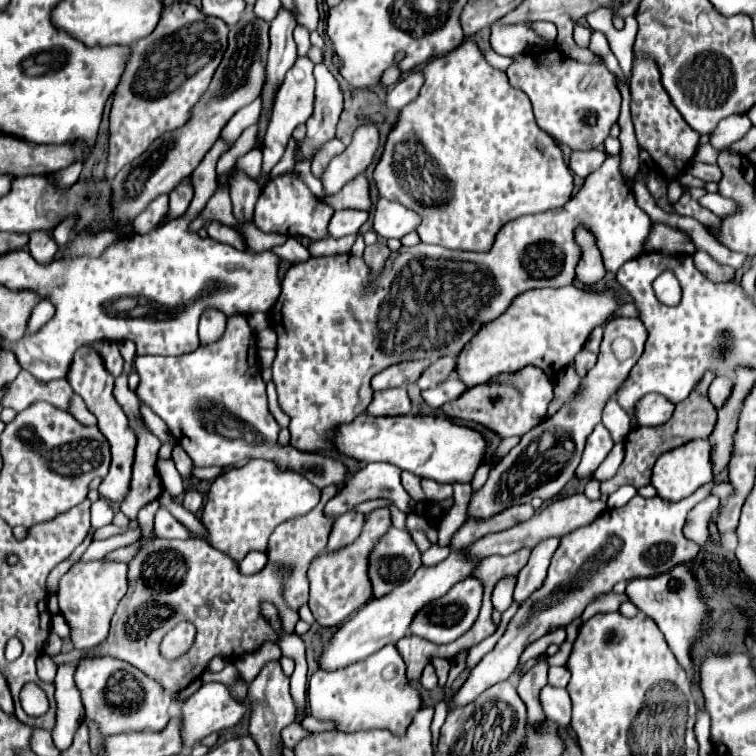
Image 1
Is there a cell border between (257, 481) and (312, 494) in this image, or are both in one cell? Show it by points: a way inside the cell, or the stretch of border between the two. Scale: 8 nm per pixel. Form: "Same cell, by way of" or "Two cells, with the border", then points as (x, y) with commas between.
Same cell, by way of (256, 483), (297, 496)

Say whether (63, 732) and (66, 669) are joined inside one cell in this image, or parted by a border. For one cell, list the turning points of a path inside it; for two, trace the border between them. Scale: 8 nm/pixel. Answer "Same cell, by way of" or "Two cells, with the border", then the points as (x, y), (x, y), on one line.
Same cell, by way of (66, 698)

